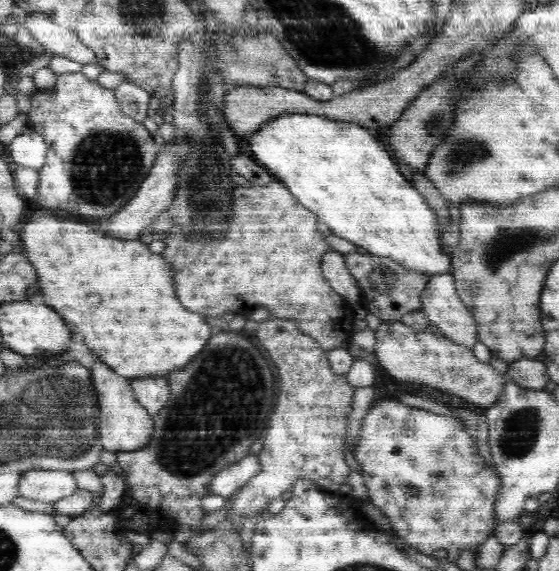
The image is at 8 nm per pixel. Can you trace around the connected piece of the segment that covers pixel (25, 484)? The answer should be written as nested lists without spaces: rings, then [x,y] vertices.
[[[32,470],[24,473],[18,484],[19,495],[26,499],[54,503],[78,491],[73,472]]]

